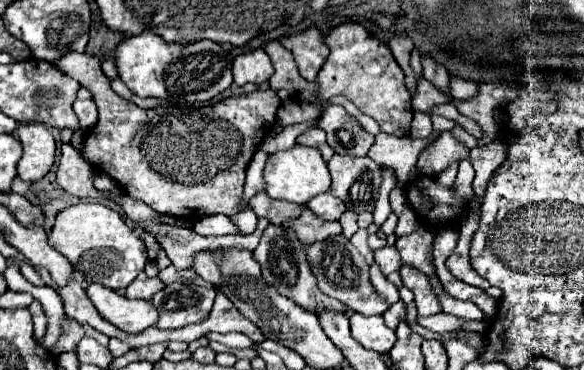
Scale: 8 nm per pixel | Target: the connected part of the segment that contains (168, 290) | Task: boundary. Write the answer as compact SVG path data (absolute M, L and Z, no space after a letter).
M183 282L165 286L153 296L153 304L159 310L157 328L183 328L187 324L205 322L213 308L215 294L215 288L201 288Z

